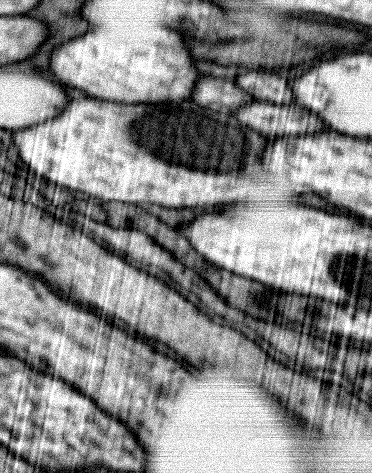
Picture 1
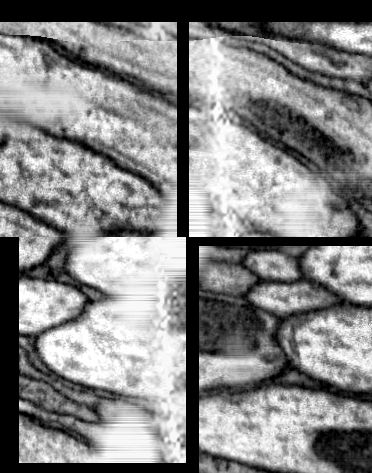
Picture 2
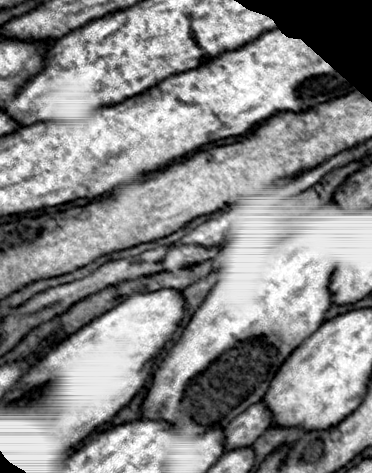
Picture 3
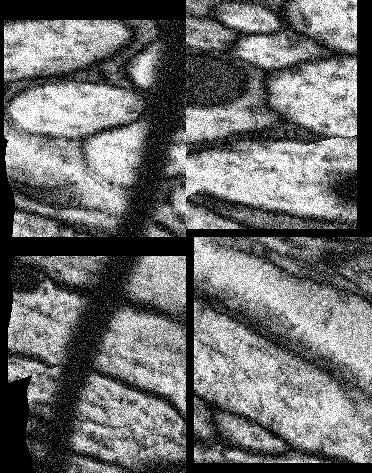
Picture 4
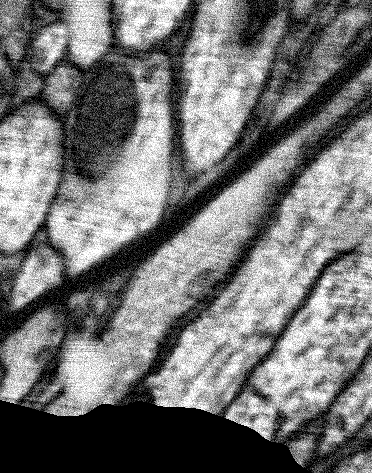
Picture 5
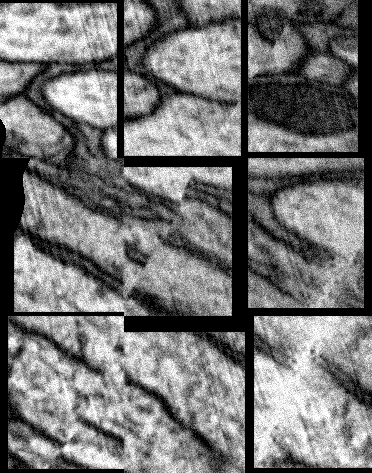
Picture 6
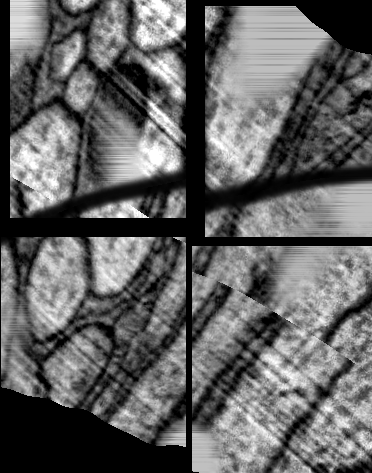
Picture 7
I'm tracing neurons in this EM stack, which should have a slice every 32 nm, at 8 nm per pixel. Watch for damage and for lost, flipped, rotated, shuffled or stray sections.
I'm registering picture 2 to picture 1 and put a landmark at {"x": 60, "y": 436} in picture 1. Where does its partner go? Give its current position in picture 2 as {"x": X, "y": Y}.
{"x": 81, "y": 196}

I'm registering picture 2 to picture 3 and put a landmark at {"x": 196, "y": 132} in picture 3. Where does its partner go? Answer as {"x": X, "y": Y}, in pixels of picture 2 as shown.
{"x": 73, "y": 78}

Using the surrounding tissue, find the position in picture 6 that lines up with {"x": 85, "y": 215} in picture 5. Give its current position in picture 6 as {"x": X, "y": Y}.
{"x": 190, "y": 124}

